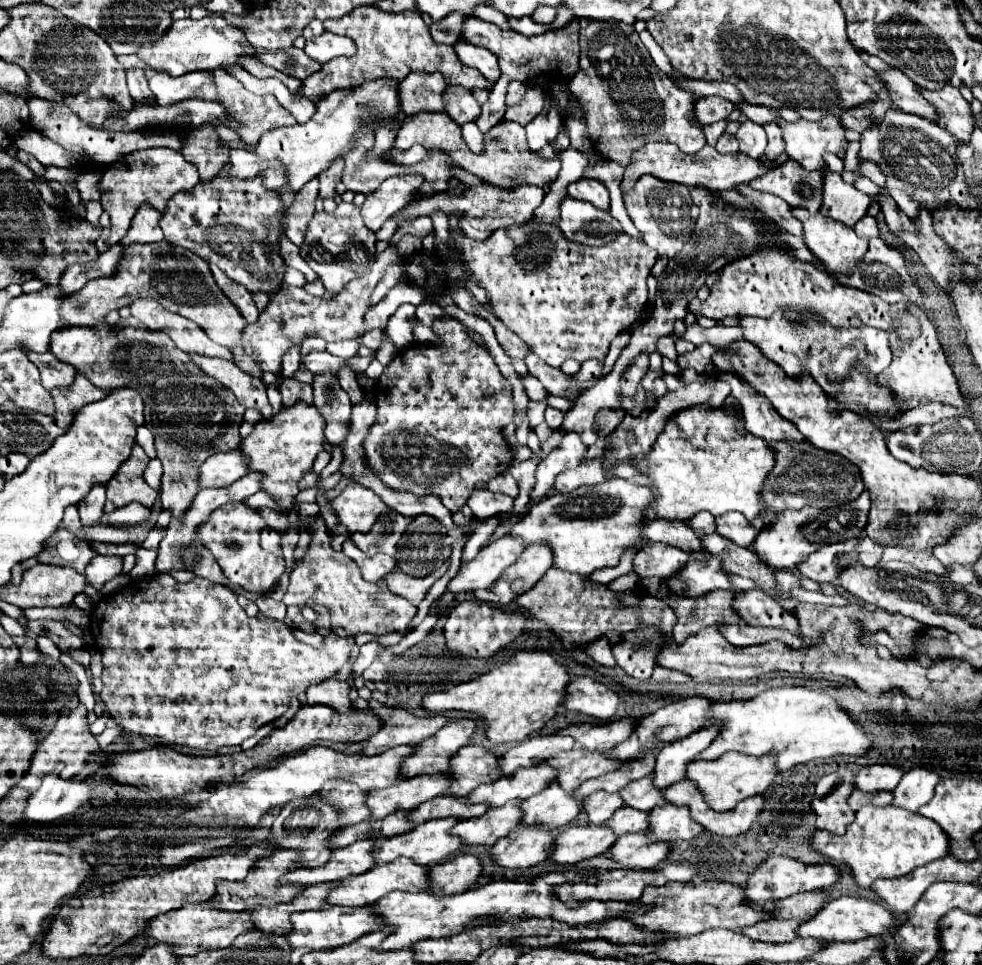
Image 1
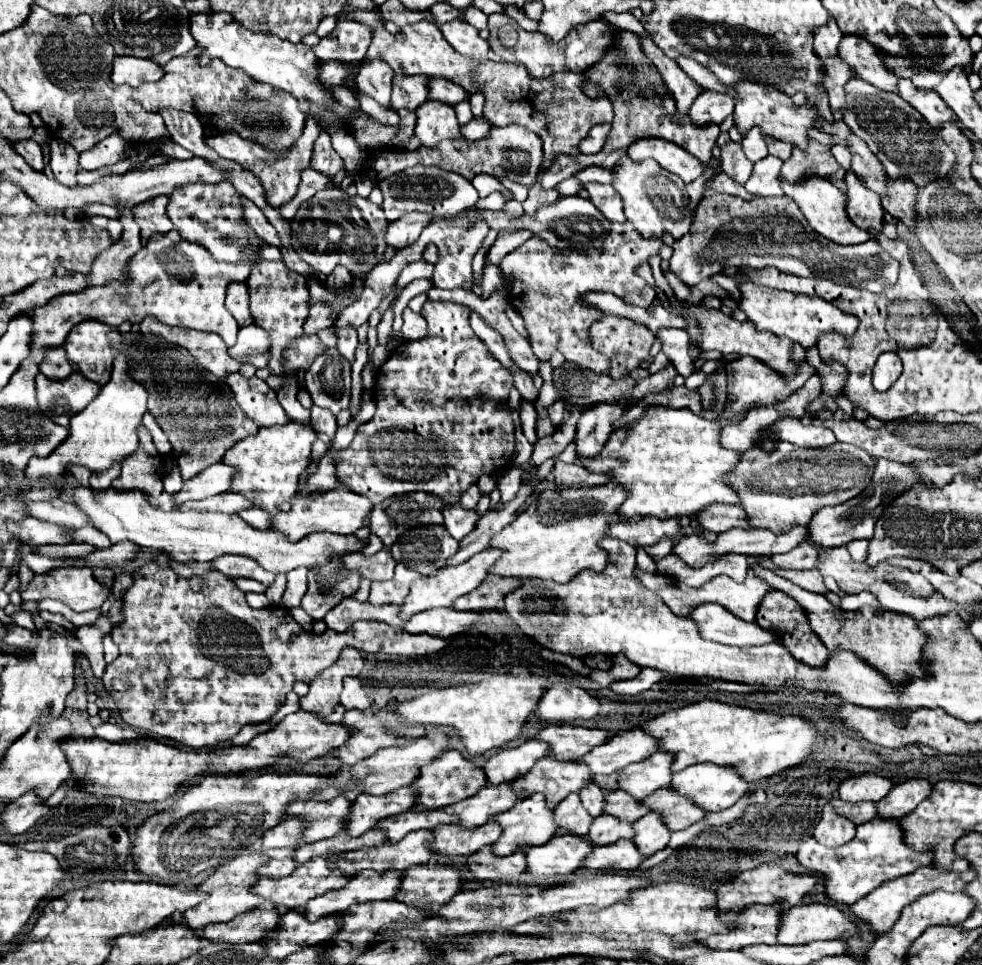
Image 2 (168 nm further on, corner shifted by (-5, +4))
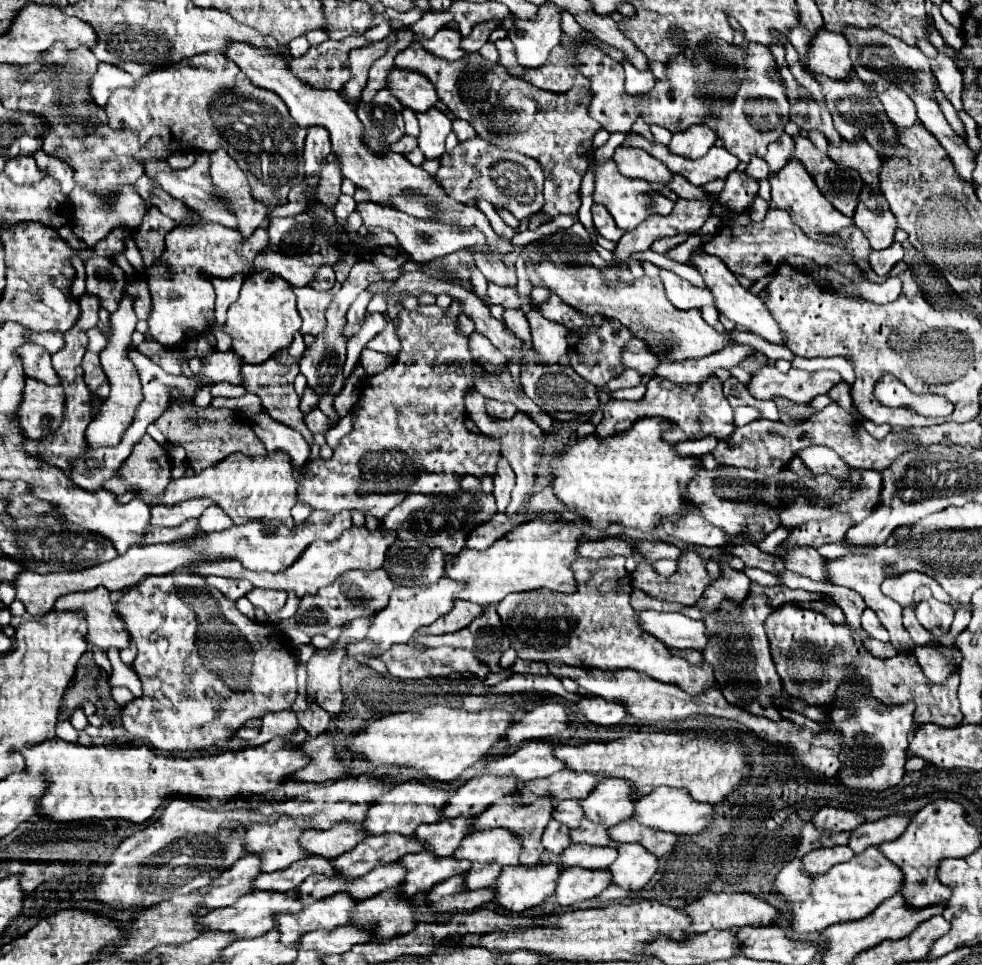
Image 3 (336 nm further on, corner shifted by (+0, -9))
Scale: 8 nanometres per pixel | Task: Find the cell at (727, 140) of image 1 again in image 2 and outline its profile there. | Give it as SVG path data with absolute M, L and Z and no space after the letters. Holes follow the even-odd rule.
M729 141L727 145L723 145L721 147L721 161L723 161L723 173L733 177L735 181L745 183L749 179L753 163L745 157L739 143Z

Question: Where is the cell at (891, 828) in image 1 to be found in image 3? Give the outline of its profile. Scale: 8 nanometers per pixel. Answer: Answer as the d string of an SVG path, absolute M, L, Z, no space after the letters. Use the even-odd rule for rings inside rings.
M874 846L854 856L850 862L832 866L826 874L820 876L806 874L802 870L802 860L796 858L788 862L774 880L774 892L790 904L790 928L798 934L820 932L838 922L862 920L886 898L896 894L898 886L902 886L902 872L892 862L886 862L886 858L882 858Z

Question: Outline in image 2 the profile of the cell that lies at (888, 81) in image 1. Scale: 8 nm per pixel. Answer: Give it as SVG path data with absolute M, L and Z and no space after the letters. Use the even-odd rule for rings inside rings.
M843 37L839 45L839 55L857 69L859 77L867 83L875 85L877 89L897 93L899 73L895 73L889 65L885 55L881 55L869 41L861 37Z

